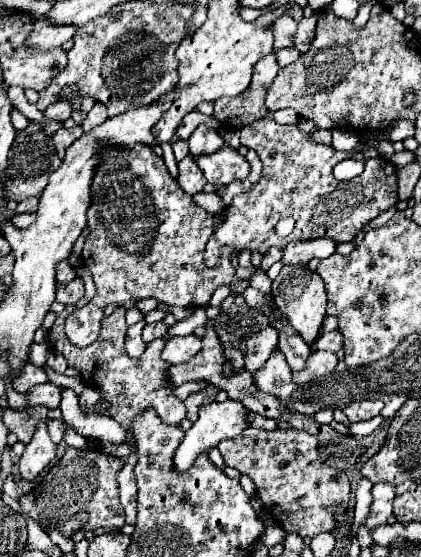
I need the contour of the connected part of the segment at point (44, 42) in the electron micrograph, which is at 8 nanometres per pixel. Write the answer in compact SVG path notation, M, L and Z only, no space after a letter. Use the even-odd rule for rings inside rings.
M37 19L35 21L35 31L27 39L29 49L49 49L55 45L63 45L67 39L75 35L77 27L75 25L57 25L47 19Z

